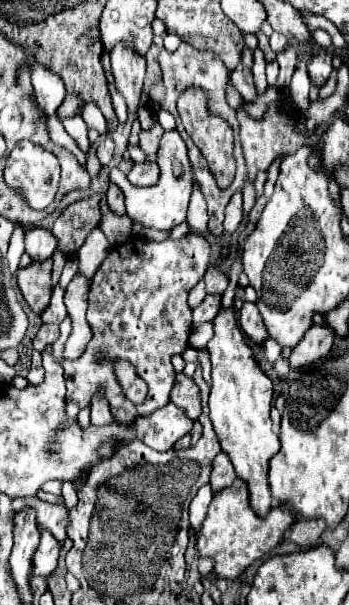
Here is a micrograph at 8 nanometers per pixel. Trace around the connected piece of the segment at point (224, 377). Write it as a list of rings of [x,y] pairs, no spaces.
[[[219,310],[213,322],[215,322],[215,336],[207,344],[213,366],[209,416],[223,452],[231,458],[237,476],[249,488],[249,504],[253,512],[257,516],[267,516],[271,510],[271,492],[267,480],[269,460],[281,448],[279,436],[277,432],[273,432],[273,422],[271,422],[273,382],[259,368],[253,350],[247,346],[243,338],[243,332],[235,320],[233,310]]]

